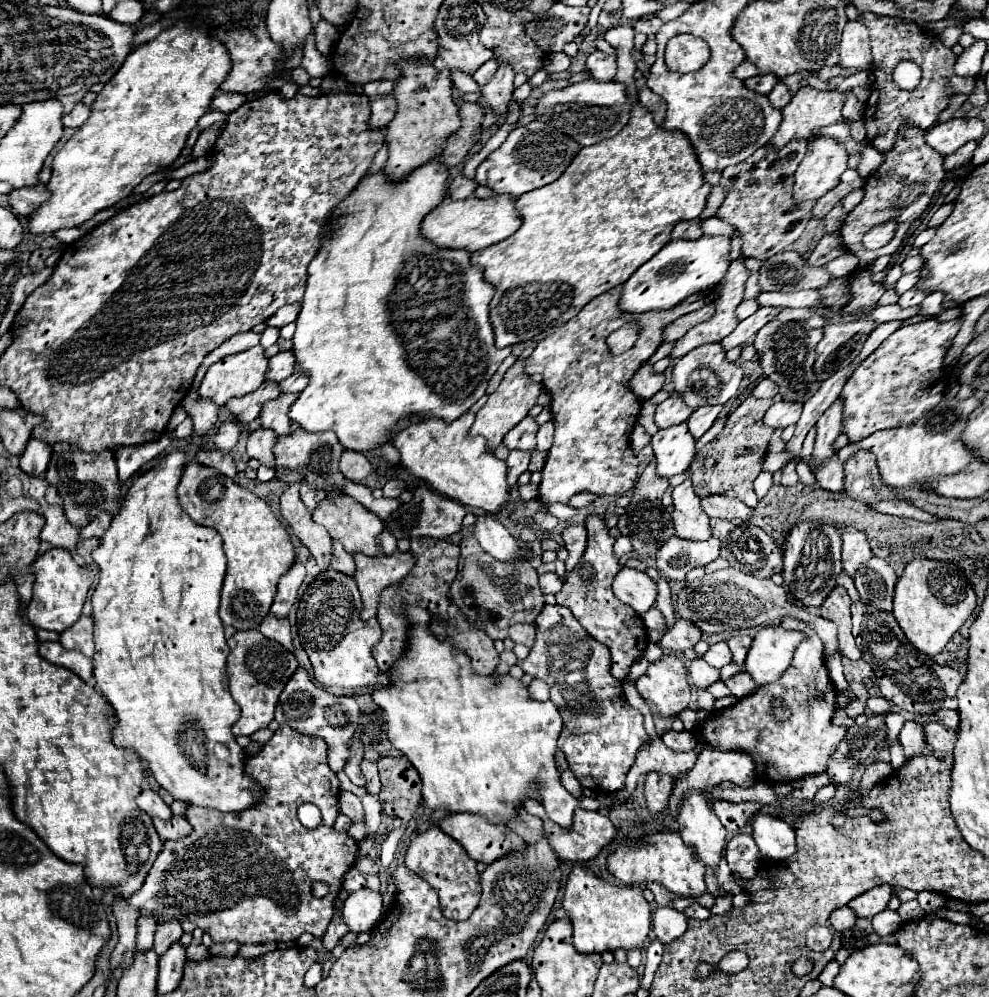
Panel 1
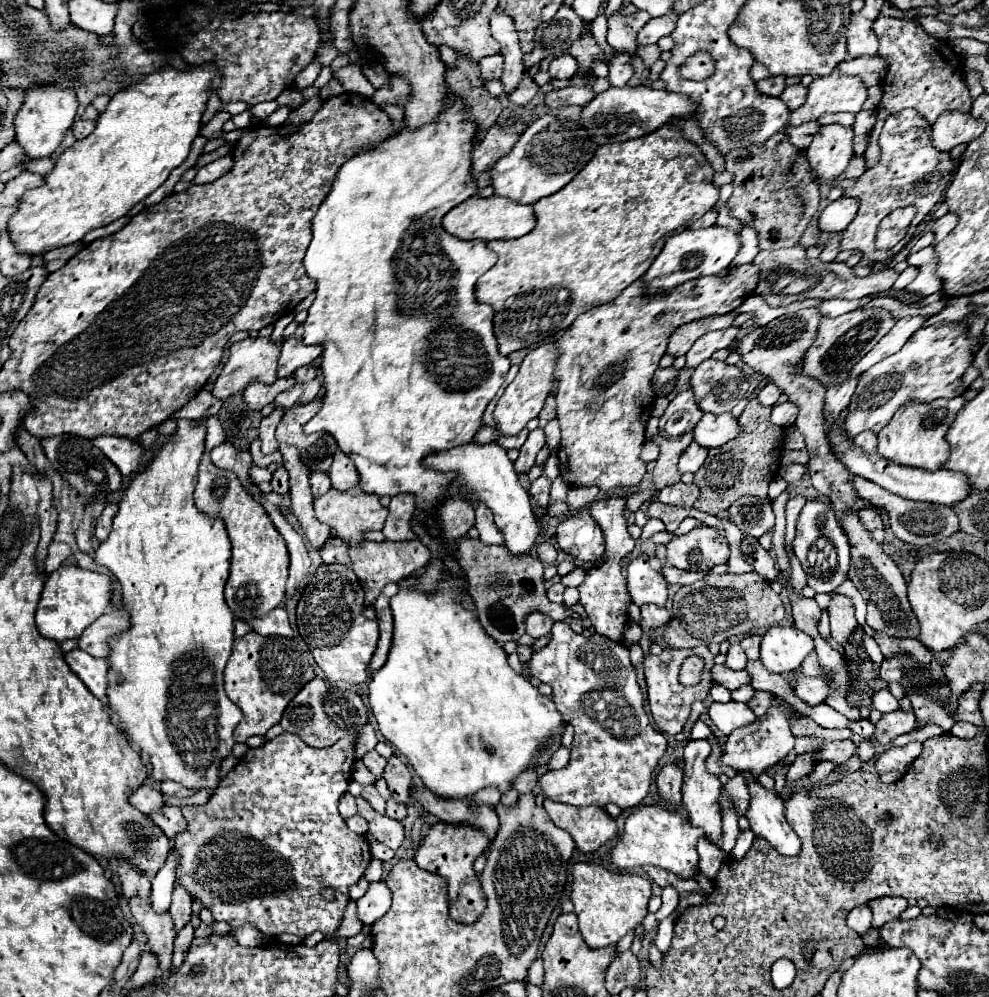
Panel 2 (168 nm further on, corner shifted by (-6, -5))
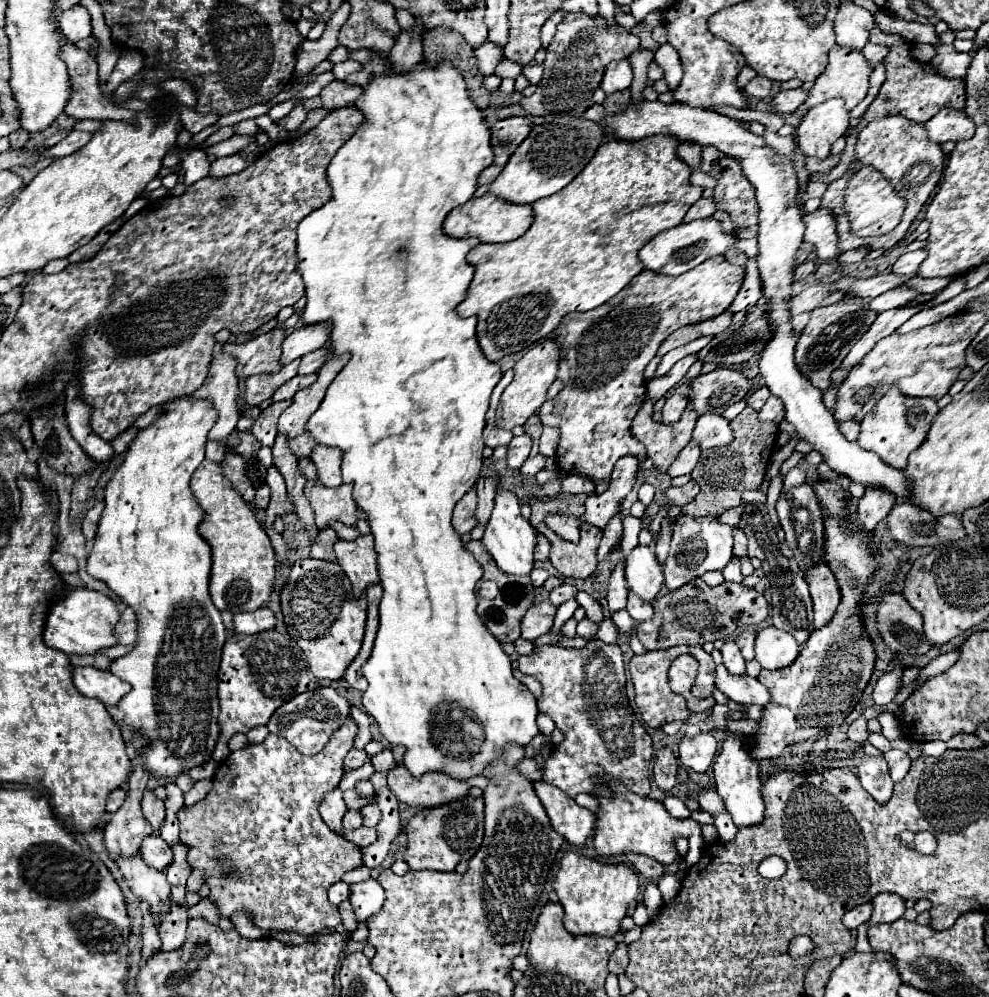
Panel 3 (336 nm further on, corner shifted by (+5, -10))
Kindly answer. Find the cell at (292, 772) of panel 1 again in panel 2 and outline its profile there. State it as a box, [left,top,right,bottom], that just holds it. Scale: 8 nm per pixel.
[174,734,372,938]

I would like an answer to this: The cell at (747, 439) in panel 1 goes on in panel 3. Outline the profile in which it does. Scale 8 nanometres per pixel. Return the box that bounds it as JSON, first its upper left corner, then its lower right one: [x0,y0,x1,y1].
[681,407,777,517]

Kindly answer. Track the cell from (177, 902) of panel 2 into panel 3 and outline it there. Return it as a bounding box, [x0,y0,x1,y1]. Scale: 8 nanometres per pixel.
[163,843,191,903]

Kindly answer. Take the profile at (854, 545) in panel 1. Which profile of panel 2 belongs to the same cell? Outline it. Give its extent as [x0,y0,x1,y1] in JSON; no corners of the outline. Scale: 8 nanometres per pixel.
[860,506,884,544]

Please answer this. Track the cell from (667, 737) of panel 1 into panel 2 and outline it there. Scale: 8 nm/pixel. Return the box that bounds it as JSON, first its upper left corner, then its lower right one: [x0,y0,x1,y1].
[682,740,722,838]

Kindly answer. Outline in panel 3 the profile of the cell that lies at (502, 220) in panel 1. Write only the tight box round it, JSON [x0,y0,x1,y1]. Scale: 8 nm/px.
[443,193,533,243]

